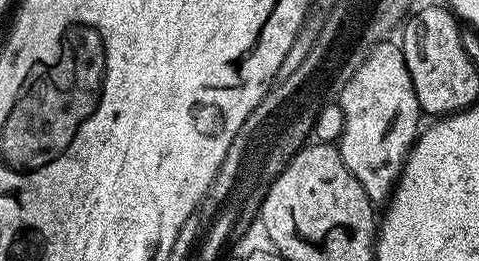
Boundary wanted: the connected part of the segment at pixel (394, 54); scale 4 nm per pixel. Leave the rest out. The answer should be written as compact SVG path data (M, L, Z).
M388 39L375 45L361 67L357 68L353 77L337 95L337 104L344 115L343 133L337 137L337 148L345 167L353 171L357 183L365 187L365 195L369 195L372 203L386 202L395 192L395 184L403 174L403 162L406 161L421 129L421 110L413 91L413 79L409 75L402 48L393 42L394 40Z

